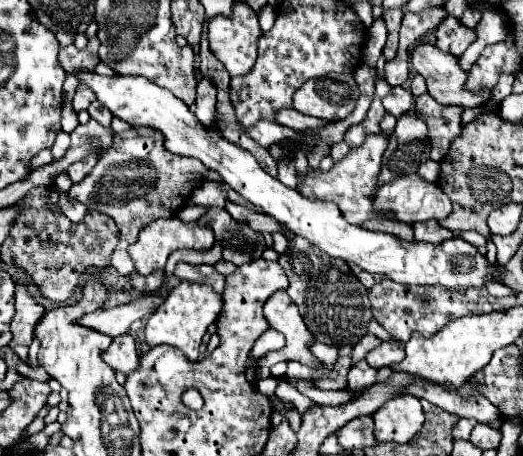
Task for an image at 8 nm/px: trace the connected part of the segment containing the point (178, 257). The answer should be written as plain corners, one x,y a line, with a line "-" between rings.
214,244
210,250
177,250
170,254
168,264
166,264
166,276
170,278
178,262
187,262
190,264
216,264
222,258
222,244

